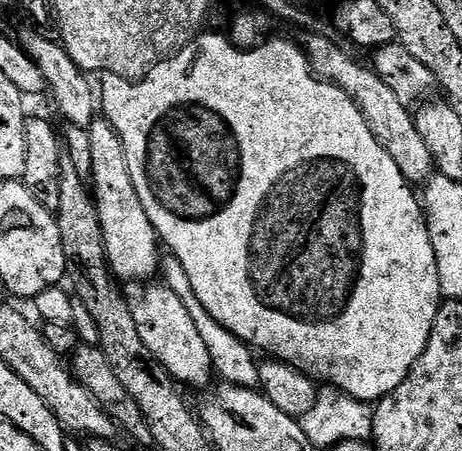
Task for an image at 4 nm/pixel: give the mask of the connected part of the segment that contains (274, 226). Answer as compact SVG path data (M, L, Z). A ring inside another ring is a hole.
M200 33L196 35L186 45L180 46L176 50L179 52L172 59L164 58L154 64L148 70L151 72L140 83L131 84L130 78L122 75L104 74L102 76L101 111L113 125L113 129L117 129L117 133L125 145L125 161L129 161L129 177L133 177L133 189L137 189L137 197L141 197L141 205L145 205L145 213L149 213L149 221L153 225L156 235L159 236L162 246L170 254L175 255L177 261L181 261L185 273L189 273L189 285L193 285L193 293L197 293L197 301L201 301L201 305L205 305L205 309L209 309L212 317L221 325L225 325L225 329L233 329L233 334L241 341L245 341L252 349L258 349L260 352L262 352L261 350L268 351L266 353L268 356L278 359L281 363L288 363L290 367L295 367L298 371L304 371L312 379L316 381L324 379L322 381L324 384L340 387L355 399L363 399L366 403L374 404L376 401L384 399L387 395L392 395L397 389L397 385L401 385L401 381L405 381L405 377L411 372L411 366L421 357L421 353L429 341L433 321L439 312L441 292L439 290L439 274L437 273L437 257L433 253L424 208L421 206L420 200L419 203L415 200L415 195L411 192L414 191L412 184L407 182L407 178L403 176L401 169L397 169L397 161L393 161L393 157L389 157L387 150L379 143L378 137L372 133L367 119L360 113L355 100L347 96L335 84L329 83L325 79L320 79L312 71L304 48L300 44L298 47L297 44L290 43L287 39L268 38L260 43L258 47L244 49L235 46L234 42L226 34L223 34L224 36L207 34ZM247 273L255 275L255 279L249 281L249 283L247 283Z

